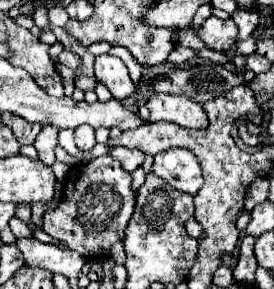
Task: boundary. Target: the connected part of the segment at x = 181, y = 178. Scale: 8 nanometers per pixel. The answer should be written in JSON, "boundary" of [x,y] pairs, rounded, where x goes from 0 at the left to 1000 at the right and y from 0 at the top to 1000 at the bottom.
{"boundary":[[[631,512],[573,533],[558,561],[558,595],[609,623],[631,651],[682,671],[719,671],[741,644],[726,554],[682,512]]]}

